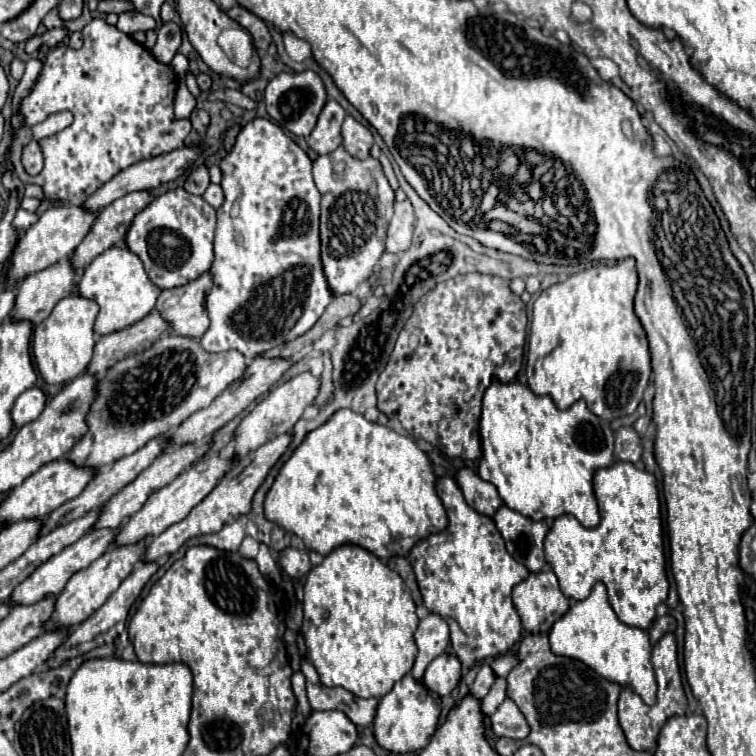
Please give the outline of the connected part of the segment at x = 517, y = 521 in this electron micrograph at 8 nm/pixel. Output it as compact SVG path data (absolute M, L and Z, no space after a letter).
M500 506L492 516L498 532L506 542L508 554L524 564L530 572L540 572L546 566L544 536L548 532L546 520L530 520L508 506Z

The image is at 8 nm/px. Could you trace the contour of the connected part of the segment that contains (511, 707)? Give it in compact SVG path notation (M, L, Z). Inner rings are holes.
M506 698L496 714L490 718L492 722L492 732L496 736L508 736L508 738L516 738L516 740L522 740L528 736L528 724L526 724L526 718L522 716L522 712L518 710L518 706L514 704L514 700Z

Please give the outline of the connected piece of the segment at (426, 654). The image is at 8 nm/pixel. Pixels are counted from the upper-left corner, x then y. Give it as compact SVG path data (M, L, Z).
M428 614L426 618L420 620L418 630L414 634L414 640L416 640L416 646L418 646L418 656L416 656L416 662L414 662L414 668L412 668L412 676L420 682L426 666L436 656L440 656L450 642L448 624L440 616Z

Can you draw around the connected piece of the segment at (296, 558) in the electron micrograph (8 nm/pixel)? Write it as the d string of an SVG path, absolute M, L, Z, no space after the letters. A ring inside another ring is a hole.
M288 546L288 548L284 548L284 552L278 554L278 562L290 578L304 578L310 570L310 560L308 560L306 550Z

